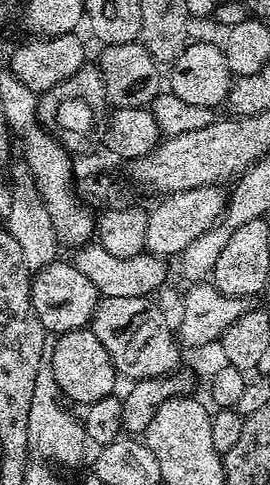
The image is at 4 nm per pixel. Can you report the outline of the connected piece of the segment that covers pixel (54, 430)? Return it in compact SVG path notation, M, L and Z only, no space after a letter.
M46 353L40 362L38 377L34 381L34 397L30 400L30 422L26 428L28 454L33 460L49 459L50 462L61 463L64 467L76 467L84 459L84 447L86 448L84 425L63 405L65 406L58 389L58 381L54 381L52 356Z

